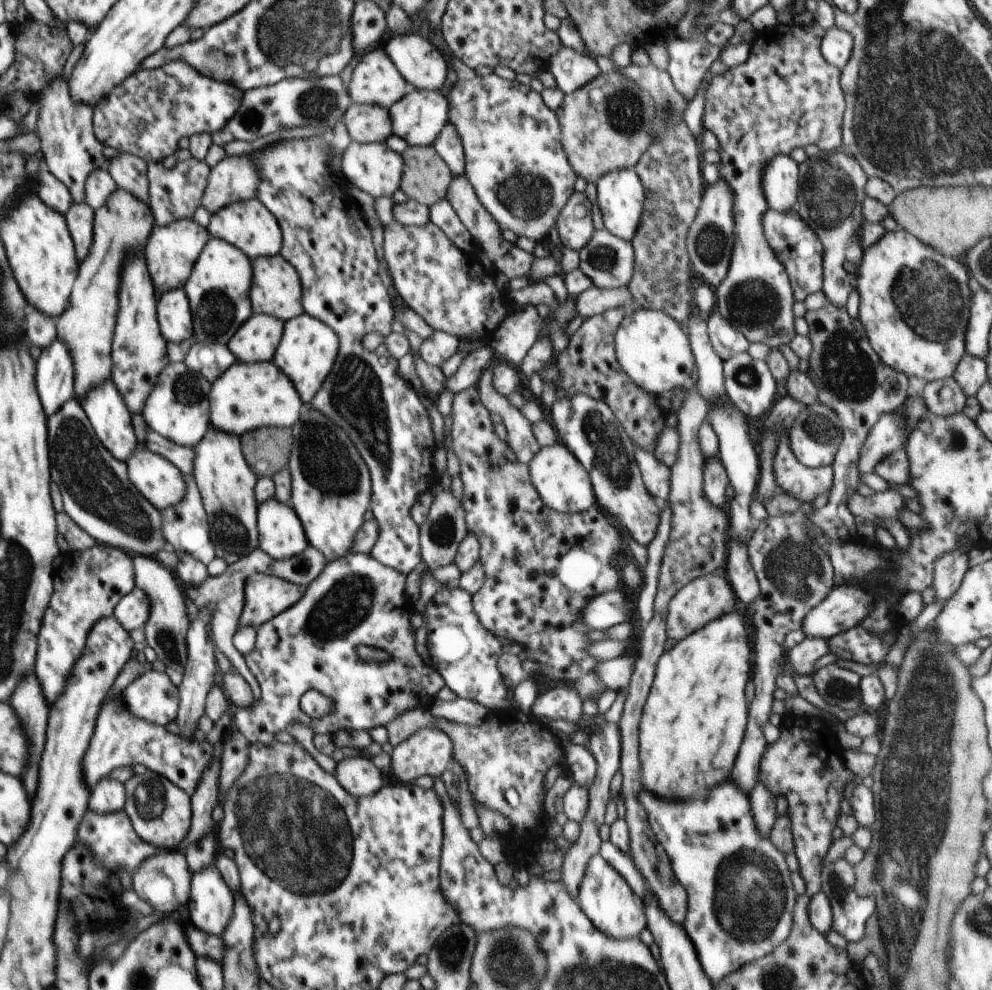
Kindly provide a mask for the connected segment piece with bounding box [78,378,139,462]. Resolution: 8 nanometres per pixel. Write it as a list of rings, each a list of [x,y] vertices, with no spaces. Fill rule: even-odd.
[[[109,378],[103,385],[95,387],[87,393],[85,399],[82,401],[78,400],[78,402],[85,410],[102,444],[110,451],[114,458],[117,458],[120,462],[126,462],[133,455],[139,444],[136,441],[136,435],[134,435],[131,412],[128,410],[124,397],[115,387],[115,384]]]

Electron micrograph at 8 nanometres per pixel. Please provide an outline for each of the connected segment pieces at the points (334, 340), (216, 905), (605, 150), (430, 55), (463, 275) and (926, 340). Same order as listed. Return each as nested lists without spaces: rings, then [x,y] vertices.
[[[306,312],[284,324],[282,338],[272,361],[287,374],[307,407],[333,369],[339,351],[339,338],[327,324]]]
[[[216,865],[191,876],[186,909],[190,923],[203,933],[220,937],[234,914],[235,896]]]
[[[622,72],[600,73],[593,81],[585,84],[581,89],[575,90],[573,93],[565,94],[562,105],[555,110],[561,126],[561,143],[565,153],[567,154],[570,166],[578,177],[585,178],[588,183],[595,183],[599,178],[602,178],[606,173],[620,169],[634,169],[640,157],[649,149],[649,146],[654,142],[653,138],[653,119],[656,116],[655,102],[651,94],[644,89],[641,89],[634,81],[630,80]]]
[[[418,33],[403,35],[389,34],[381,45],[386,54],[396,65],[398,72],[404,77],[410,89],[441,91],[448,76],[449,66],[443,52],[432,44],[425,36]]]
[[[393,220],[390,224],[386,225],[384,227],[383,257],[387,262],[386,266],[389,269],[389,274],[393,278],[393,285],[395,286],[397,294],[400,296],[403,303],[416,312],[416,314],[419,314],[435,331],[444,331],[449,335],[459,338],[461,341],[466,341],[474,336],[480,340],[484,334],[488,334],[488,330],[492,330],[494,332],[502,324],[503,320],[510,315],[503,306],[505,293],[498,289],[494,283],[494,272],[487,270],[477,256],[466,255],[462,252],[453,243],[453,240],[450,240],[450,237],[446,236],[444,231],[440,230],[440,227],[436,226],[432,221],[424,223],[422,226],[404,226],[398,221]]]
[[[904,228],[886,231],[876,244],[864,249],[856,283],[859,292],[858,318],[882,362],[899,373],[918,376],[928,383],[952,377],[967,352],[965,334],[972,293],[968,280],[968,267],[962,259],[940,254]]]

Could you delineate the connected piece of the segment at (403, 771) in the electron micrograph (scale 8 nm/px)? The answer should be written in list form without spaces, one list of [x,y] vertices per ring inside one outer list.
[[[422,729],[393,748],[391,771],[400,782],[415,783],[420,776],[440,777],[453,758],[453,744],[441,729]]]

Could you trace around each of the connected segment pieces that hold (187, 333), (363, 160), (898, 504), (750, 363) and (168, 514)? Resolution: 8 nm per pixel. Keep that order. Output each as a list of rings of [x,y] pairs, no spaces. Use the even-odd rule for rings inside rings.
[[[184,288],[162,294],[157,303],[157,317],[162,336],[168,343],[194,338],[193,314]]]
[[[352,140],[344,151],[342,164],[338,171],[342,179],[348,180],[356,188],[371,194],[375,199],[391,197],[400,189],[404,161],[400,153],[388,148],[384,143],[361,143]]]
[[[889,487],[885,491],[875,492],[870,497],[854,493],[849,500],[849,509],[859,521],[886,518],[899,520],[900,512],[906,507],[904,496]]]
[[[742,353],[723,361],[726,396],[747,417],[764,416],[778,398],[778,384],[764,359],[754,359],[749,353]]]
[[[183,474],[186,481],[186,496],[176,506],[160,511],[162,517],[162,532],[168,542],[168,548],[182,553],[188,553],[191,557],[205,565],[210,564],[217,556],[215,548],[210,538],[210,523],[203,505],[202,495],[195,478],[188,478],[188,474]]]

